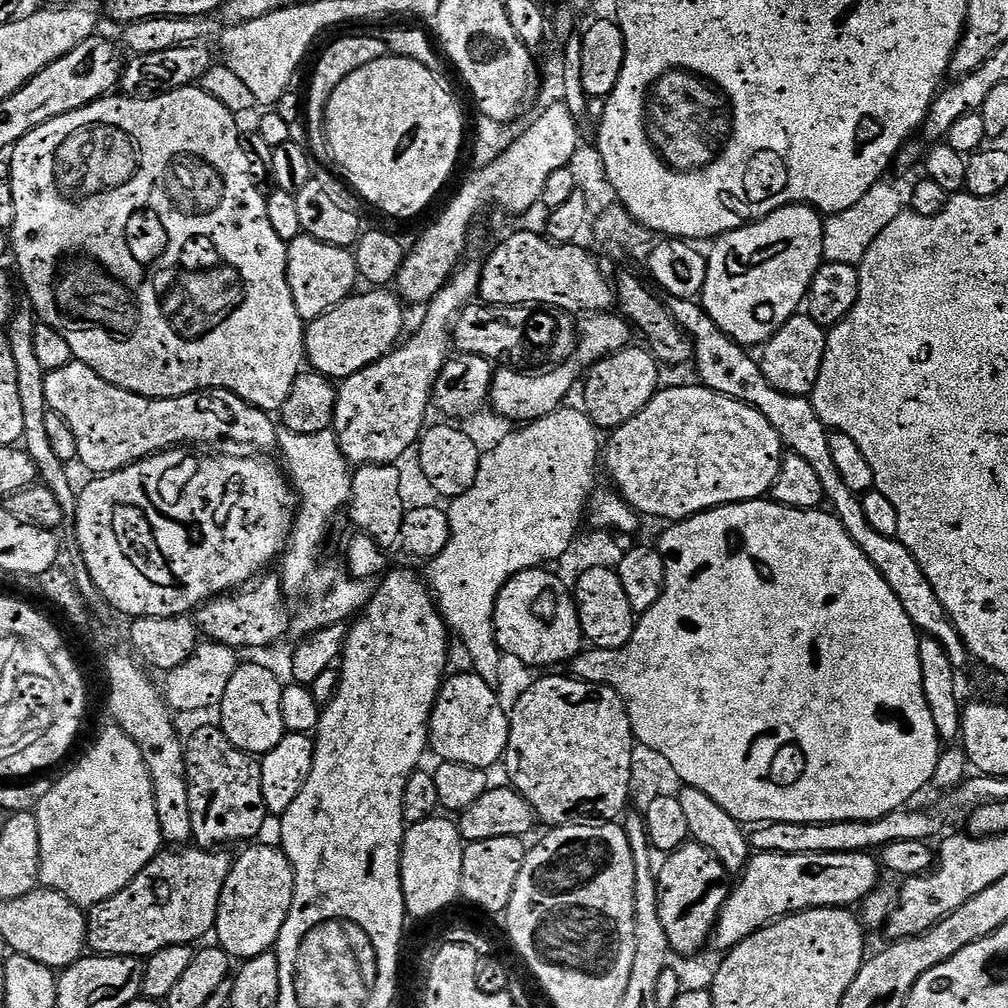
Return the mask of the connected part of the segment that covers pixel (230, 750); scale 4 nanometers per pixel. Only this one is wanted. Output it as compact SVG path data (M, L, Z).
M219 726L200 728L189 740L187 737L184 761L190 794L192 840L205 850L220 850L232 846L228 844L243 845L255 841L255 836L264 828L264 819L270 816L262 798L259 763L249 753L233 746Z

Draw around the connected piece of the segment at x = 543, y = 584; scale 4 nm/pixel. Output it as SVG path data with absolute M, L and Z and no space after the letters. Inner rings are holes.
M547 567L531 568L525 572L519 572L498 594L496 609L494 610L494 626L496 627L496 641L503 655L514 655L520 658L533 670L556 670L559 664L571 665L572 661L580 655L586 641L584 631L580 629L580 619L573 593L555 576L548 572Z

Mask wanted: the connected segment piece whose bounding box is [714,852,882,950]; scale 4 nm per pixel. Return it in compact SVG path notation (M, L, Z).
M761 852L753 855L720 911L714 944L730 950L758 929L765 928L781 916L791 916L793 912L809 912L811 908L851 909L852 904L859 905L871 892L877 891L880 874L881 861L867 852L789 856Z

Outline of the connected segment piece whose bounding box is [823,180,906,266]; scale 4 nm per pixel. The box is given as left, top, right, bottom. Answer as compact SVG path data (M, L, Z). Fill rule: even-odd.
M890 180L876 183L862 198L846 211L833 213L825 219L823 232L824 260L831 264L859 265L882 230L894 222L906 208L904 198Z

